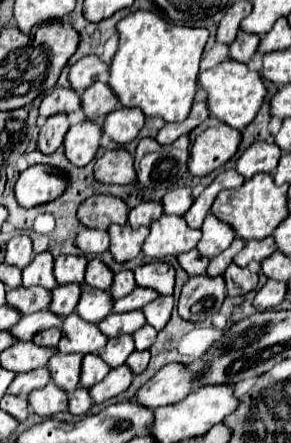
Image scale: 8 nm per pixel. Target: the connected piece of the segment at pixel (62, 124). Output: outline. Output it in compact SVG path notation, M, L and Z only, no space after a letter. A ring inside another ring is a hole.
M56 113L46 119L46 123L40 127L38 135L38 147L42 153L54 153L58 147L62 147L64 135L70 127L66 113Z

